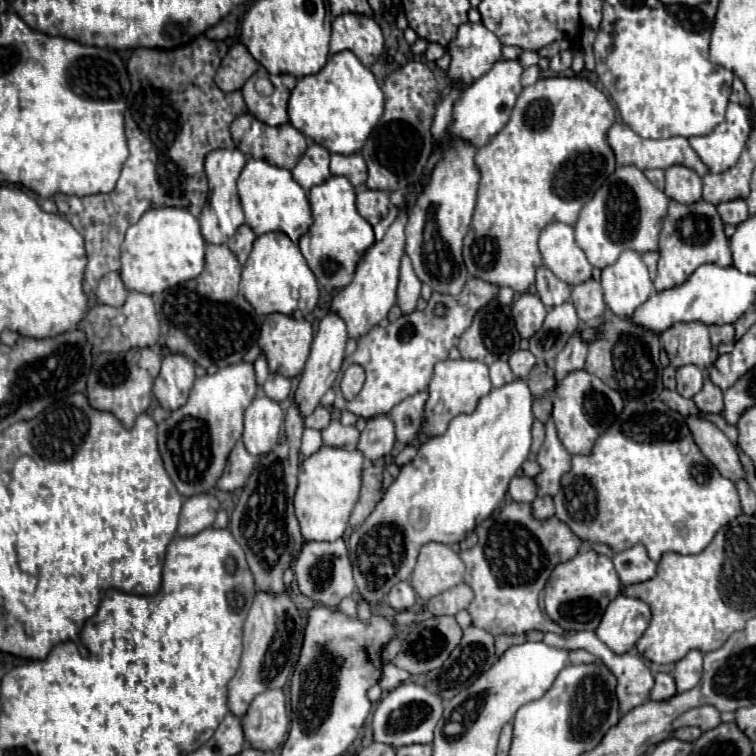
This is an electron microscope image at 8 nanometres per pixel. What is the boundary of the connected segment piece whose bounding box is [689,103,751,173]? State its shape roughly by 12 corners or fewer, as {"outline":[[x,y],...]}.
{"outline":[[729,103],[725,121],[689,143],[711,173],[737,163],[751,113]]}

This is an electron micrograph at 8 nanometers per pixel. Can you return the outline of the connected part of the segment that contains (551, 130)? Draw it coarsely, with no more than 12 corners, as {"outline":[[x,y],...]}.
{"outline":[[539,79],[477,149],[471,277],[519,293],[541,229],[615,171],[587,79]]}

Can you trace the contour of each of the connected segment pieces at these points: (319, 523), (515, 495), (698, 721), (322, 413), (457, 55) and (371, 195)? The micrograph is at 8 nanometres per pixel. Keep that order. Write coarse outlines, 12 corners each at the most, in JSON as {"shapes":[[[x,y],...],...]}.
{"shapes":[[[321,447],[299,467],[305,541],[345,533],[363,455]],[[513,477],[509,495],[513,501],[531,503],[535,483],[531,477]],[[711,705],[685,711],[673,721],[673,729],[697,725],[701,731],[721,723]],[[317,407],[305,417],[305,427],[325,429],[331,413],[325,407]],[[483,23],[451,41],[449,77],[471,85],[499,61],[501,43]],[[363,189],[357,211],[371,225],[387,217],[389,193]]]}

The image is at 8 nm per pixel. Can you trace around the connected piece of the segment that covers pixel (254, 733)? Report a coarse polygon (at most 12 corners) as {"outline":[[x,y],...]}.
{"outline":[[267,689],[243,717],[245,739],[277,749],[289,731],[285,693]]}

